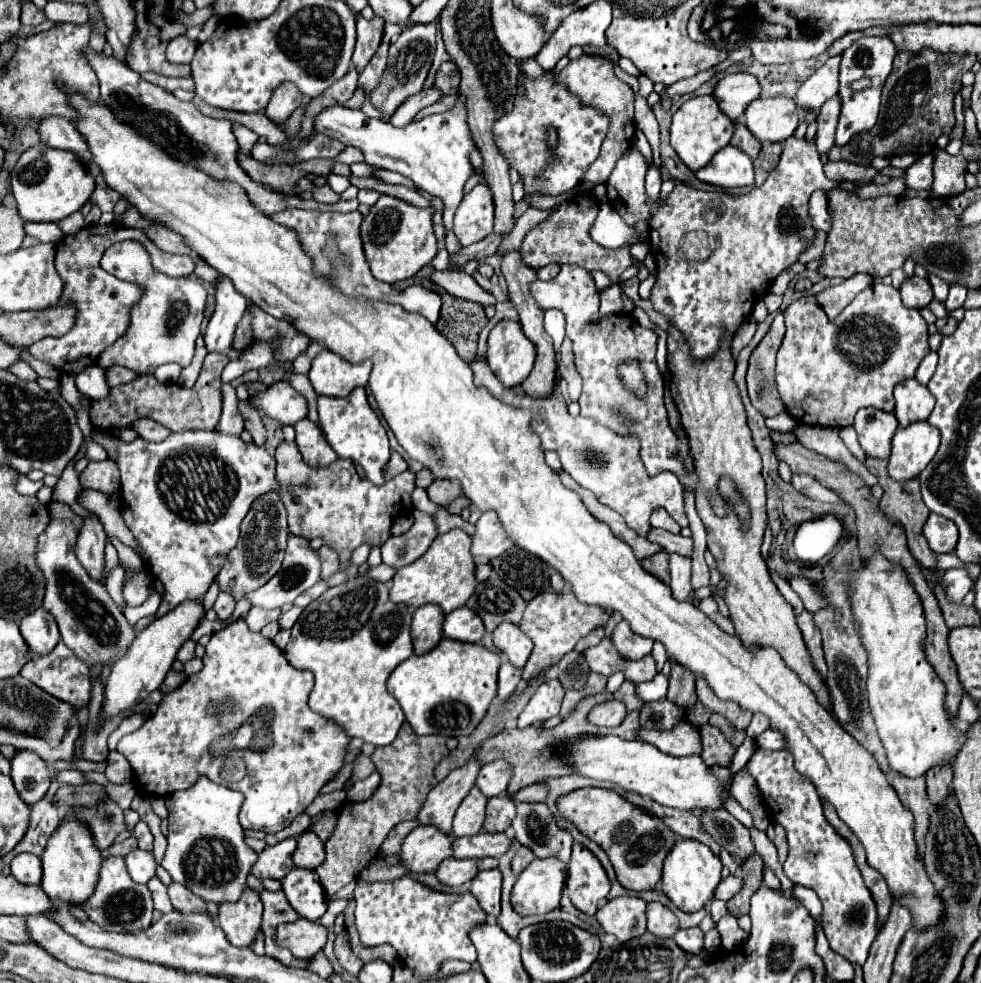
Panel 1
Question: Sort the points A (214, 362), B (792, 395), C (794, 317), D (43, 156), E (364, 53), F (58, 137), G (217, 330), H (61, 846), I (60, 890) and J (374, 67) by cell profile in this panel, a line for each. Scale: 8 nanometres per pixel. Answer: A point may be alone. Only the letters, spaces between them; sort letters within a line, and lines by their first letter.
A
B C
D
E
F
G
H I
J

